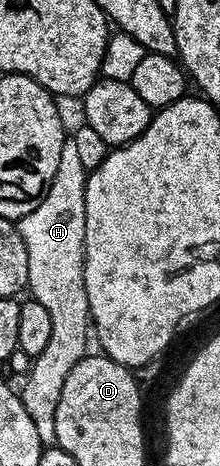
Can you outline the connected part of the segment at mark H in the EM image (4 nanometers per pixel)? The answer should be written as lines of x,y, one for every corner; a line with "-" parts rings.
71,141
64,142
63,148
61,149
61,162
57,164
57,174
54,175
53,181
49,185
49,189
45,193
45,197
41,201
41,205
37,205
37,209
33,209
33,213
29,213
25,217
21,217
17,220
17,226
19,232
21,233
21,237
25,241
25,249
29,249
29,281
27,282
27,291
29,292
30,298
36,299
37,301
41,301
41,305
45,310
49,312
49,318
53,320
49,325
49,341
45,344
45,349
40,353
40,355
34,356
33,362
35,363
31,367
31,379
27,379
23,383
23,387
21,386
21,398
23,400
23,404
25,405
25,413
29,413
29,417
33,420
33,425
37,429
37,437
41,437
41,441
43,442
44,448
56,446
55,442
55,430
57,429
57,401
61,401
61,389
65,386
65,377
69,377
69,373
73,370
73,365
77,365
77,361
81,361
84,355
88,354
89,347
87,347
87,335
89,339
89,332
92,330
93,324
91,321
91,310
89,309
89,297
85,293
85,277
83,276
83,242
85,241
85,189
87,188
87,177
89,174
89,167
86,167
83,164
83,155
79,152
79,147
75,143
71,143

